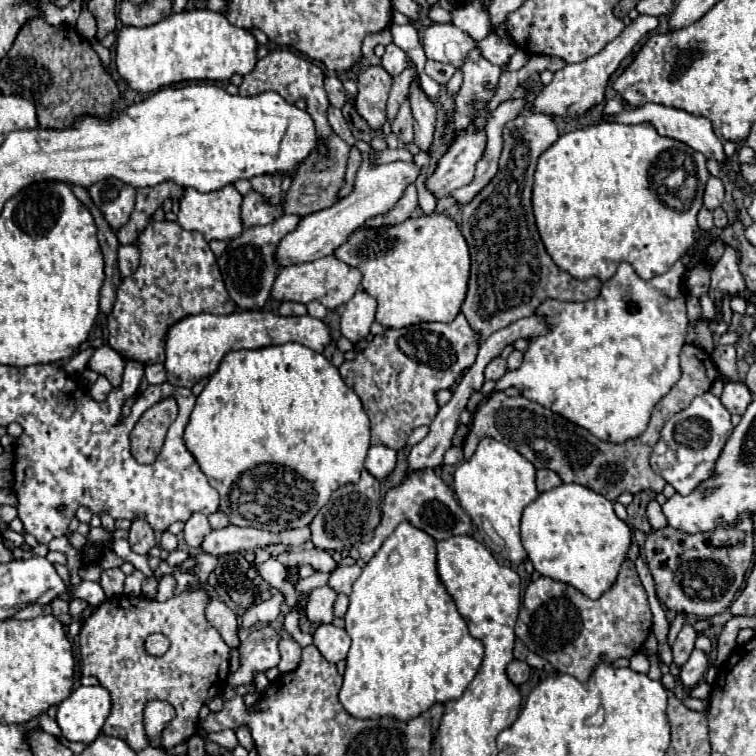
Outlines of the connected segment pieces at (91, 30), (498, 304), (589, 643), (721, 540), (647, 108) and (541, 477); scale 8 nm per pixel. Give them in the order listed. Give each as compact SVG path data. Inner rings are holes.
M83 10L81 12L81 16L79 16L79 20L77 20L77 30L81 32L81 36L85 36L87 40L91 40L91 38L95 38L95 32L97 32L97 26L95 26L95 18L91 16L91 12L89 10Z
M527 112L505 124L503 152L499 172L495 178L463 206L461 234L465 236L471 252L471 274L465 302L461 306L469 326L485 342L493 332L513 324L515 320L531 316L545 300L585 302L597 298L601 282L597 278L575 280L561 272L547 254L539 232L535 228L531 190L535 160L559 138L557 126L551 116Z
M625 560L617 582L599 600L591 600L573 586L555 582L547 576L541 576L535 582L531 582L525 590L523 608L519 612L515 626L515 636L521 638L531 652L551 662L553 668L557 668L559 672L571 674L577 680L587 680L595 670L595 666L611 664L617 658L631 658L635 652L639 652L643 648L645 638L649 636L649 630L651 630L651 610L645 588L641 586L635 564L631 560Z
M743 516L735 528L719 528L719 532L711 534L685 534L675 528L653 530L645 540L645 562L655 580L657 598L661 604L673 612L695 614L699 618L711 618L725 608L729 608L733 596L741 590L745 582L745 572L753 560L753 520L751 516Z
M643 104L639 108L625 108L621 114L617 116L609 116L609 118L601 118L601 122L623 122L623 124L641 124L641 122L649 122L657 128L657 132L661 136L667 136L667 138L673 138L673 140L679 140L679 142L685 142L687 146L691 146L693 150L697 152L703 152L705 158L713 158L713 160L719 160L719 162L725 162L727 156L723 156L723 142L713 134L713 128L711 128L711 122L703 116L695 116L695 114L689 114L685 110L677 110L677 108L667 108L667 106L661 106L661 104Z
M537 470L537 490L539 492L547 492L547 490L559 486L559 484L563 484L563 482L561 482L561 478L555 472L551 472L551 470Z

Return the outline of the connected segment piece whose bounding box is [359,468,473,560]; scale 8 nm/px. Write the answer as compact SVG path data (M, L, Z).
M423 468L423 470L415 470L411 474L405 476L405 480L391 488L385 498L383 498L383 516L381 516L381 524L375 528L375 536L371 542L361 544L359 546L359 554L361 558L369 560L375 550L383 544L383 540L397 528L397 524L401 522L411 522L415 528L427 532L431 538L445 540L451 536L459 536L459 534L471 534L473 532L473 524L471 518L465 514L465 510L459 506L459 502L455 500L453 492L449 490L449 486L431 470L431 468Z

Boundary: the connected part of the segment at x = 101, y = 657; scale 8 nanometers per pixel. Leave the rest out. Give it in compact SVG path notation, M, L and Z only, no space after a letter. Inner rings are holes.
M183 590L167 602L139 596L115 596L103 602L83 622L79 646L83 656L83 674L99 678L111 692L111 714L103 724L103 734L125 740L135 752L149 746L143 710L151 700L165 700L175 708L175 718L163 728L163 748L173 748L197 734L199 710L211 698L221 696L229 676L229 646L205 618L207 590ZM161 632L171 640L163 656L151 656L145 650L145 638Z

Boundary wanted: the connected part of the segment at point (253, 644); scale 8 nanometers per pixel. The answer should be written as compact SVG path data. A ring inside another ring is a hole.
M271 626L253 630L237 648L239 650L239 670L231 674L235 686L251 684L255 674L267 672L279 664L279 636Z

